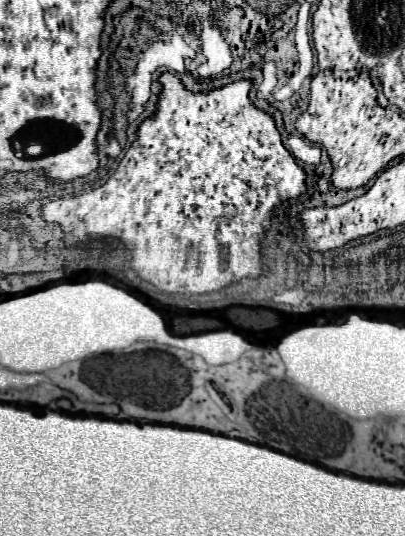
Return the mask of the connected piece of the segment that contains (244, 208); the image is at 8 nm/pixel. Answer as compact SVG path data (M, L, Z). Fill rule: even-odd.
M161 74L159 82L163 84L163 92L159 94L159 108L157 114L149 120L145 120L139 130L137 130L137 140L133 142L133 146L127 150L123 162L119 164L117 172L107 180L107 184L103 184L101 188L93 190L93 192L85 192L81 196L75 198L67 198L67 200L55 200L55 202L47 202L43 206L43 218L47 222L57 222L65 232L73 232L79 224L85 226L87 234L101 234L101 236L113 236L123 240L125 244L133 244L131 246L131 254L129 254L129 262L131 268L135 270L135 274L139 278L143 278L145 282L153 284L157 290L167 292L167 294L205 294L205 292L215 292L221 290L227 284L239 282L241 278L255 278L263 272L261 266L261 254L259 254L259 244L263 238L263 228L261 228L261 220L267 218L273 210L273 206L281 200L289 200L299 196L305 190L305 172L297 166L295 158L285 150L285 146L281 144L281 136L275 128L275 122L269 114L257 110L251 100L249 100L249 90L251 90L251 82L249 80L241 80L241 82L233 82L227 84L219 90L211 90L205 94L191 94L187 92L179 78L175 74Z

